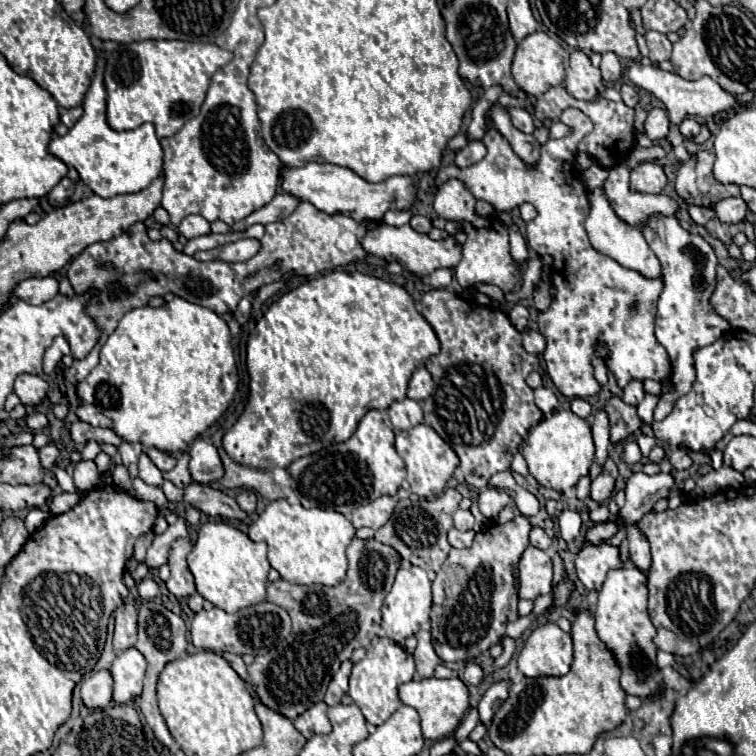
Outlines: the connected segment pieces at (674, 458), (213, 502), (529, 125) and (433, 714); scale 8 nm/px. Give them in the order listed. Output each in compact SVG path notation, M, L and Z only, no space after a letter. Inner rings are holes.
M675 450L675 452L671 452L669 460L671 460L671 466L673 466L675 470L687 470L687 468L691 468L691 464L693 464L693 460L689 458L689 454L687 454L685 450Z
M189 484L185 488L185 504L191 504L193 508L205 512L207 516L221 516L221 518L237 518L237 520L245 520L249 514L241 512L239 504L235 502L235 498L227 496L221 490L213 490L211 486L203 486L203 484Z
M509 108L509 114L511 114L511 122L513 122L515 128L519 128L525 134L533 132L533 128L535 128L533 116L525 108Z
M455 676L449 680L439 678L427 678L427 680L411 680L399 686L399 698L403 704L415 708L421 718L421 730L423 736L429 740L443 740L451 736L457 726L461 724L461 718L469 710L469 692L467 686Z

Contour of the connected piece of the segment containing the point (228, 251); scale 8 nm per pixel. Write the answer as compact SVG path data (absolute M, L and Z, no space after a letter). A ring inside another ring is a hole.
M237 240L231 244L225 244L221 248L213 248L209 252L197 252L195 258L197 260L223 260L223 262L245 262L251 256L257 254L257 250L261 248L259 240Z

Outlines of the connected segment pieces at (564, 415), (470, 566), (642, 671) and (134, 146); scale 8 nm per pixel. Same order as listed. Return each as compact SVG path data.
M571 410L555 412L549 420L541 420L521 444L521 454L527 460L531 476L543 486L553 488L557 492L565 492L573 488L581 476L589 474L589 466L595 456L595 446L591 438L589 424L573 414Z
M515 516L507 524L493 524L491 528L477 532L471 548L453 548L433 580L433 608L431 608L431 634L433 648L443 662L469 662L483 650L497 644L505 632L505 624L517 620L517 562L523 550L529 546L531 524L525 516Z
M633 562L623 564L609 572L595 610L595 628L599 638L607 644L607 648L615 654L621 666L621 686L627 694L633 696L653 696L661 682L659 670L655 666L657 646L653 644L655 626L647 614L647 576Z
M99 60L97 74L83 102L83 116L65 136L51 140L49 152L63 160L67 166L73 166L79 172L83 184L101 198L145 190L163 170L163 148L159 144L159 138L155 136L155 126L141 124L139 128L125 132L109 128L105 120L105 98L107 94L103 86L103 62Z

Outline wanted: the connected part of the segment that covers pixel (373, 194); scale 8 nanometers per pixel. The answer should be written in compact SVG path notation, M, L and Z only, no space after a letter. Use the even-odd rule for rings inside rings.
M309 162L301 168L281 168L281 188L283 192L299 198L301 202L313 204L325 214L345 214L355 220L375 220L379 222L387 210L407 210L415 200L415 186L409 176L391 176L383 182L367 182L351 168L341 168L335 164Z

